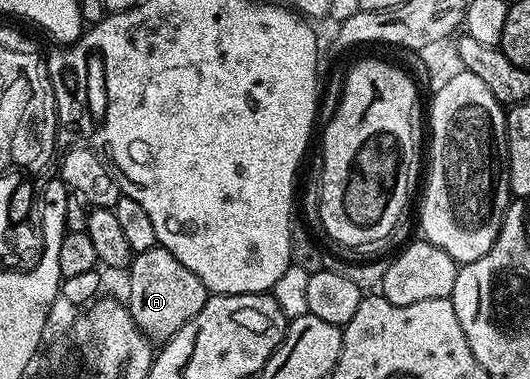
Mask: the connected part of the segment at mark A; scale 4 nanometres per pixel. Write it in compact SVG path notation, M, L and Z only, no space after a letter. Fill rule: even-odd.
M155 245L144 252L134 254L128 266L130 272L130 298L128 305L132 320L141 330L145 330L151 339L165 340L170 338L200 308L204 308L208 291L206 285L196 276L196 272L188 272L172 252L168 252L163 246Z

